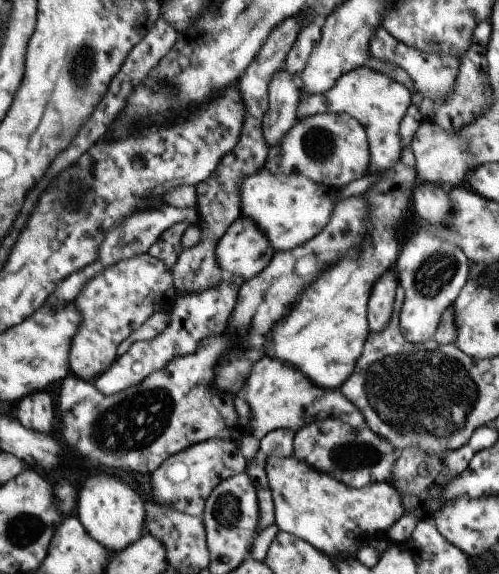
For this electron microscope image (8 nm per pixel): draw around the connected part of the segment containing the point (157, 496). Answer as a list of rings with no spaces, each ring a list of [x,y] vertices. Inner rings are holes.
[[[212,438],[192,444],[185,450],[167,457],[151,474],[151,500],[159,506],[168,506],[180,513],[200,517],[210,492],[222,480],[245,471],[245,457],[238,451],[232,438]]]

